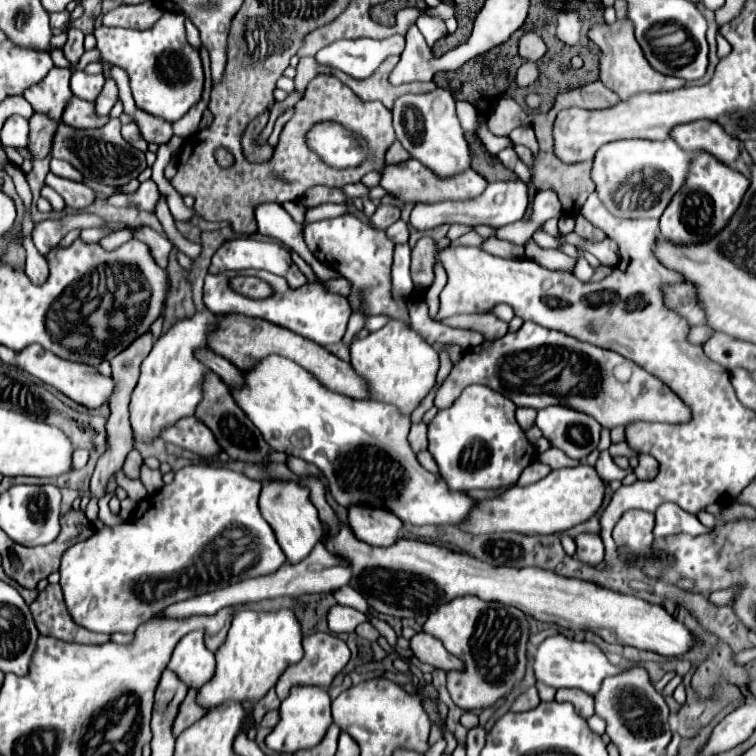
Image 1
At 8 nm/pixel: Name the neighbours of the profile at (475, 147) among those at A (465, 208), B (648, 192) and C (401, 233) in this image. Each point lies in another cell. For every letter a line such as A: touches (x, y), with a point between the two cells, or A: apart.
A: touches (502, 180)
B: apart
C: apart

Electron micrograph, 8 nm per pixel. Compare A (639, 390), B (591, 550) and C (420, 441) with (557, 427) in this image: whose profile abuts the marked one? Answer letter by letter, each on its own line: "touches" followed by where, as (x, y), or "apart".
A: touches (576, 410)
B: apart
C: apart

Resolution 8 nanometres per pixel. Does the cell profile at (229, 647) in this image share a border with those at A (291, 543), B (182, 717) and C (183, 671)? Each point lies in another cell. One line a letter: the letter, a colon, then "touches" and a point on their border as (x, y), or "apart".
A: apart
B: touches (198, 704)
C: touches (214, 673)

